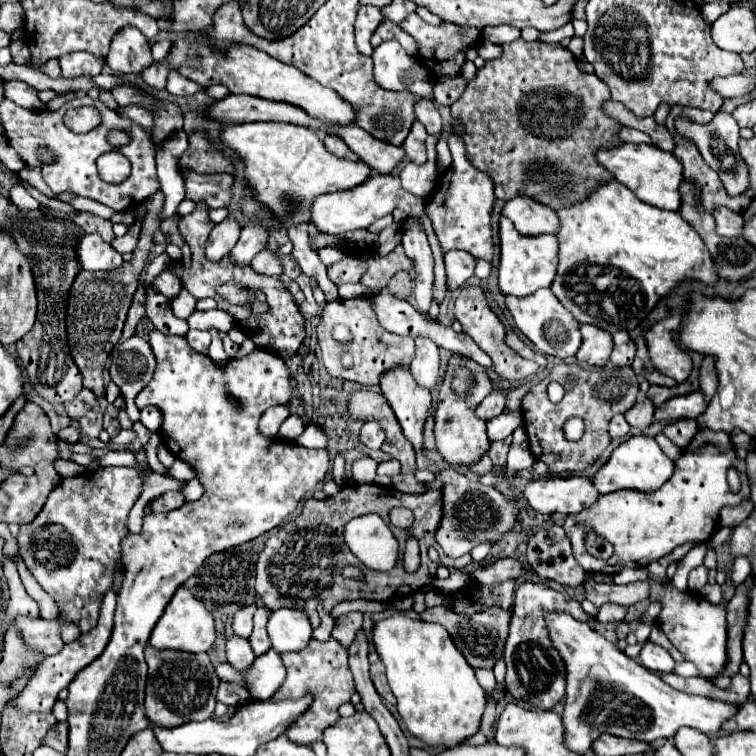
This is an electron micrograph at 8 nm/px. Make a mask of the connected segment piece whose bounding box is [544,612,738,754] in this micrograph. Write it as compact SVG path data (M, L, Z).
M546 612L546 628L554 648L566 666L566 704L564 726L566 746L586 754L592 742L602 734L656 742L672 738L678 728L696 728L708 736L720 732L722 724L738 712L738 704L720 702L708 696L690 696L664 684L658 674L646 670L600 636L588 622L580 622L566 612Z

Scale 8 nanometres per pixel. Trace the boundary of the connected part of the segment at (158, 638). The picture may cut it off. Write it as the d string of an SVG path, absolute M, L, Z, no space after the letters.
M178 588L166 606L162 618L150 634L150 644L158 650L184 650L184 652L206 652L216 640L212 612L186 588Z

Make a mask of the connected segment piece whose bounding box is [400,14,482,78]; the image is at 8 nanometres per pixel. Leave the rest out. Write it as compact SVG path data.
M410 14L402 24L402 30L406 30L418 44L418 58L422 60L422 64L432 70L438 78L440 76L458 76L462 70L462 64L466 62L466 52L470 48L474 48L480 40L482 40L482 30L480 28L472 28L472 26L456 26L450 22L442 22L440 26L430 26L426 24L418 14Z

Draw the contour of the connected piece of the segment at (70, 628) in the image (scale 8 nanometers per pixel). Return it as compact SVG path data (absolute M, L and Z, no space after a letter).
M64 622L62 624L62 630L60 630L60 636L62 636L62 640L64 640L64 644L70 644L70 642L74 642L76 638L80 638L80 628L76 626L76 624L72 624L72 622Z

